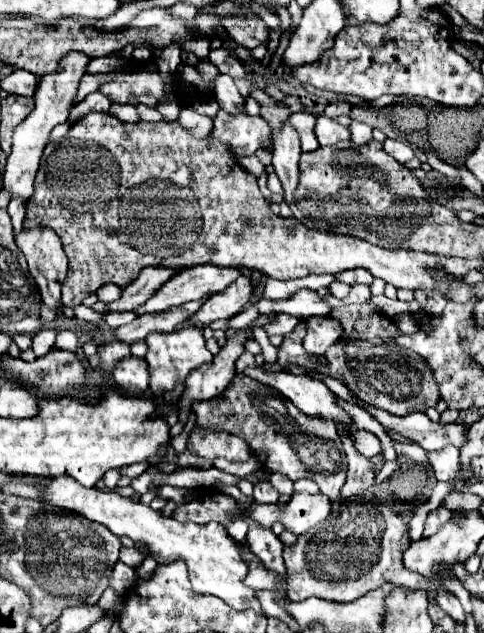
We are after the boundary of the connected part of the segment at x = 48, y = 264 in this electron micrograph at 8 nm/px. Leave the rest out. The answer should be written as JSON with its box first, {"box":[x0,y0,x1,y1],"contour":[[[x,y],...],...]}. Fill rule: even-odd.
{"box":[16,226,68,310],"contour":[[[48,226],[22,228],[22,232],[16,236],[16,244],[26,254],[28,268],[40,288],[42,302],[58,310],[62,280],[66,278],[68,270],[68,258],[58,234]]]}

